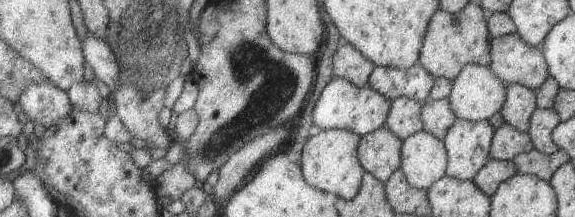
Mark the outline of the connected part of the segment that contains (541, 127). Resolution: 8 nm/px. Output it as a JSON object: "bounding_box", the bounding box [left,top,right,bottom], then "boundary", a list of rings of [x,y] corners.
{"bounding_box":[526,108,559,155],"boundary":[[[536,108],[531,113],[530,125],[526,133],[530,136],[532,145],[537,152],[552,155],[558,149],[553,144],[550,134],[559,121],[557,113],[552,108]]]}

